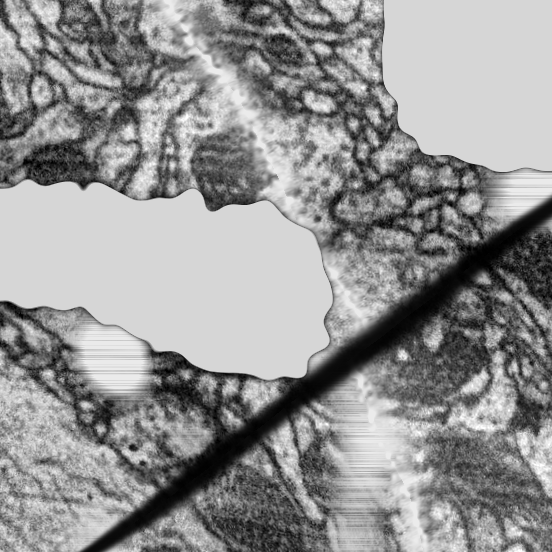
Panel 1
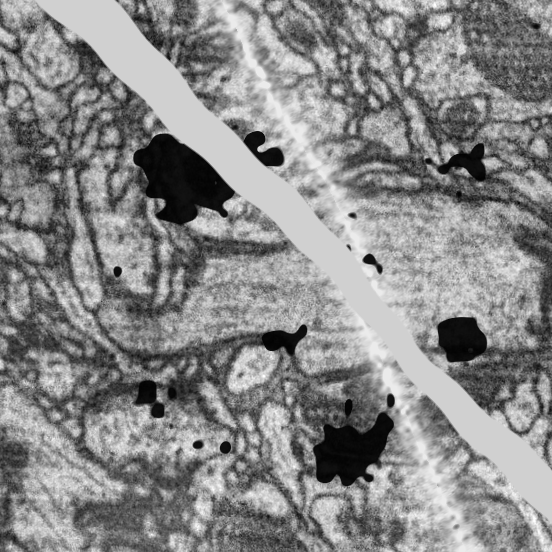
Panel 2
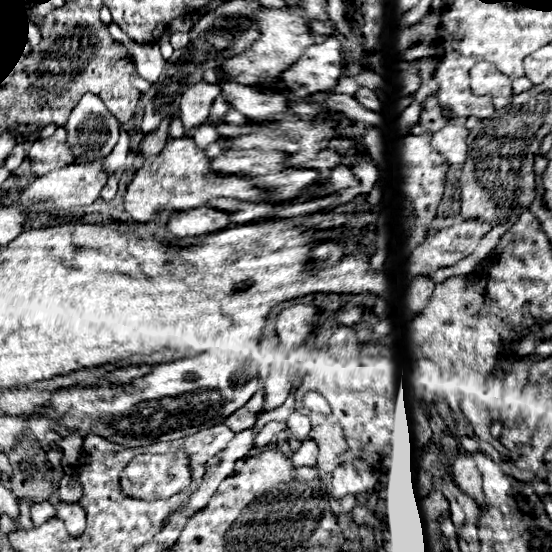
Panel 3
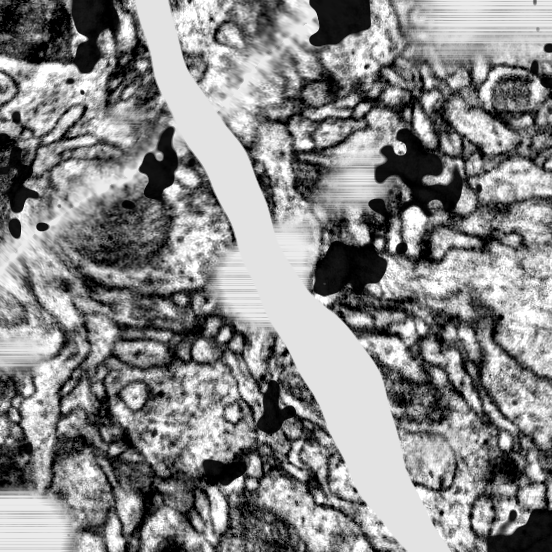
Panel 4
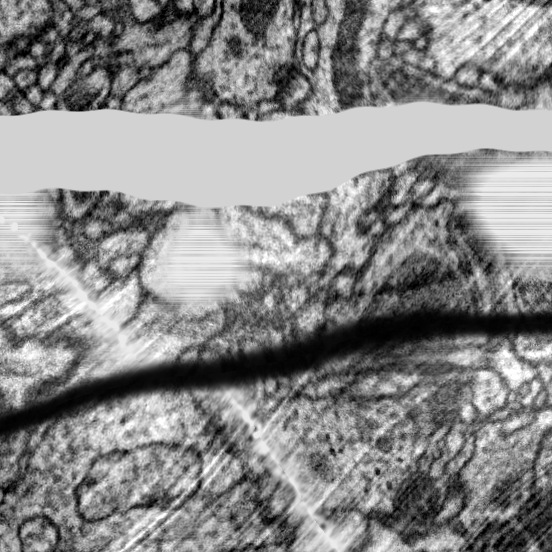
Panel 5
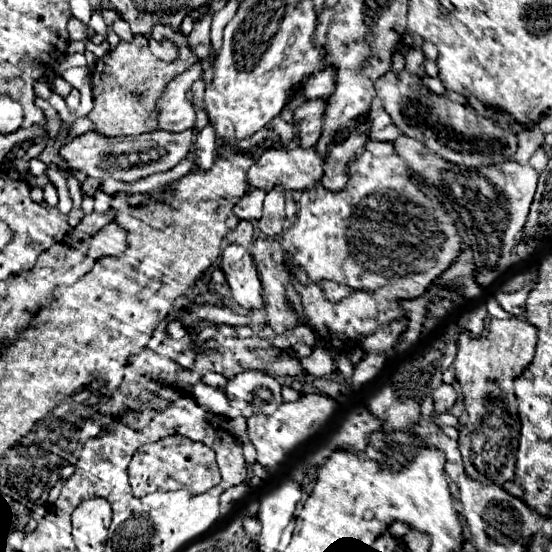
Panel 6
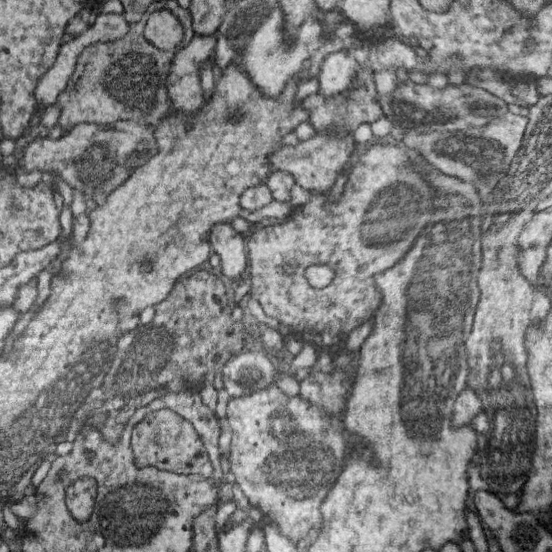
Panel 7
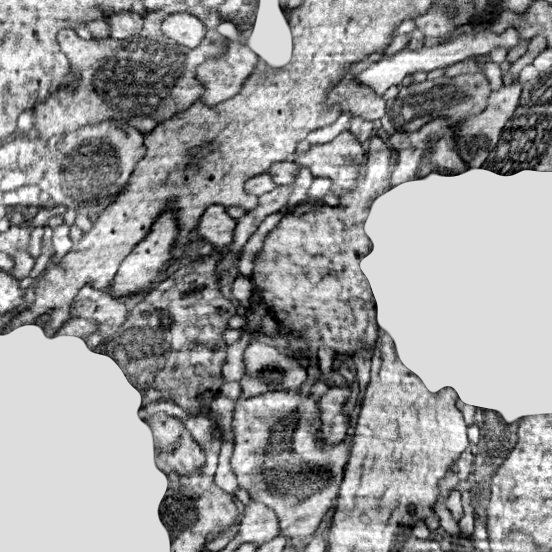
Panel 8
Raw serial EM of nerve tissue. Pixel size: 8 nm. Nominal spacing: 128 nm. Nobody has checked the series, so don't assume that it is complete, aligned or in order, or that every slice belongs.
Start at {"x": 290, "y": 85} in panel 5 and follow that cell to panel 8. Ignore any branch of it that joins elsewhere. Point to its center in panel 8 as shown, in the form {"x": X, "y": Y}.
{"x": 389, "y": 72}

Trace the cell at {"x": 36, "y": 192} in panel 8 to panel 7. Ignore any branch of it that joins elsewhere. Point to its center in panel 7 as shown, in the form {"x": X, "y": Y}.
{"x": 29, "y": 180}

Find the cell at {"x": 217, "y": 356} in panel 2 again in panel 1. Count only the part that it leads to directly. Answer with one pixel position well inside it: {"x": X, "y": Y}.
{"x": 230, "y": 385}

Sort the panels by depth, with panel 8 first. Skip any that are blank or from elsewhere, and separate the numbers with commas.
8, 7, 6, 5, 4, 3, 2, 1

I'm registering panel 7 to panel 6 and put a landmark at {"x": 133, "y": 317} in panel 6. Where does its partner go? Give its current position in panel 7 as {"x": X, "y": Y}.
{"x": 134, "y": 304}

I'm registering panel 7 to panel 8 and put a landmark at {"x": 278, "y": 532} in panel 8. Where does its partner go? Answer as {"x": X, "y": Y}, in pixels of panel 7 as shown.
{"x": 266, "y": 534}

